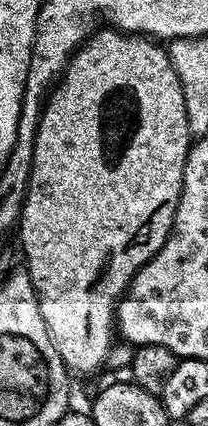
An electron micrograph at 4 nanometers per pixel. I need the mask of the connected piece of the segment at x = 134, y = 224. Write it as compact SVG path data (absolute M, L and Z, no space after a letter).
M109 26L95 31L86 43L70 58L70 65L55 83L44 101L42 115L38 117L38 129L34 150L30 153L30 175L26 185L26 197L22 200L22 215L16 225L16 236L22 239L22 252L26 255L24 271L30 275L32 286L38 295L40 314L50 331L52 342L71 373L86 376L94 372L106 360L110 343L116 340L116 309L118 301L126 295L136 273L156 255L160 246L170 236L174 215L182 197L186 156L192 147L192 137L184 94L176 70L170 61L170 53L161 43L137 34L127 34Z

